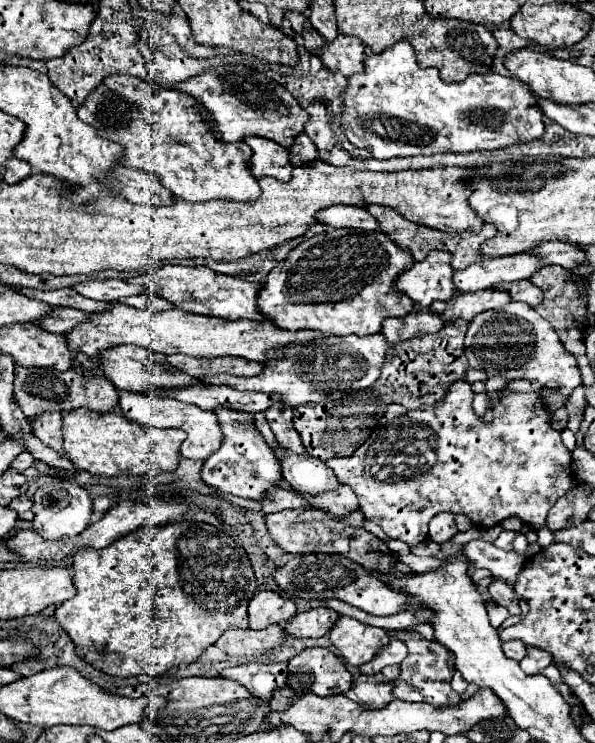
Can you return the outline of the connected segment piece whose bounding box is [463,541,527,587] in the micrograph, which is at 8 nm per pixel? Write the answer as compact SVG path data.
M469 541L465 545L465 555L483 569L489 569L493 577L507 579L507 583L513 587L519 577L519 569L525 567L527 557L517 551L503 551L487 541Z

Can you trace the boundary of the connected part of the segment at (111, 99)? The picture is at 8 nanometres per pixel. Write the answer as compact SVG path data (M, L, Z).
M115 75L107 77L85 99L77 115L85 123L93 125L101 137L125 147L121 161L123 167L143 169L155 175L179 199L227 199L253 203L261 195L261 187L247 165L247 159L251 159L251 147L245 143L223 143L215 131L215 121L209 121L207 109L203 109L203 105L187 93L163 89L151 81L131 75Z

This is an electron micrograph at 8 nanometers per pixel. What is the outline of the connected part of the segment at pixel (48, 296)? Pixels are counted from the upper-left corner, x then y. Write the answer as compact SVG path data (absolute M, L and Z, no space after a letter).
M19 289L23 295L27 297L35 297L35 299L41 299L41 301L47 301L49 305L61 305L61 307L77 307L77 309L83 309L83 311L89 311L89 313L95 313L95 311L107 311L111 305L115 305L113 301L111 303L99 303L99 301L91 301L79 293L75 293L75 289L57 289L57 291L33 291L33 289Z

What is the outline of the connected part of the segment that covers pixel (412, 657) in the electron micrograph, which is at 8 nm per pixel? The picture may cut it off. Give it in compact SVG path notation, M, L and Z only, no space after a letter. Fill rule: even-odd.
M389 631L389 635L405 641L405 645L409 649L409 655L401 663L399 677L393 679L393 695L397 699L403 699L403 701L425 701L425 703L435 705L435 707L455 705L457 701L461 701L461 695L455 693L451 689L451 685L449 685L453 673L451 673L449 665L447 665L449 651L443 645L439 645L437 641L425 641L417 631Z

